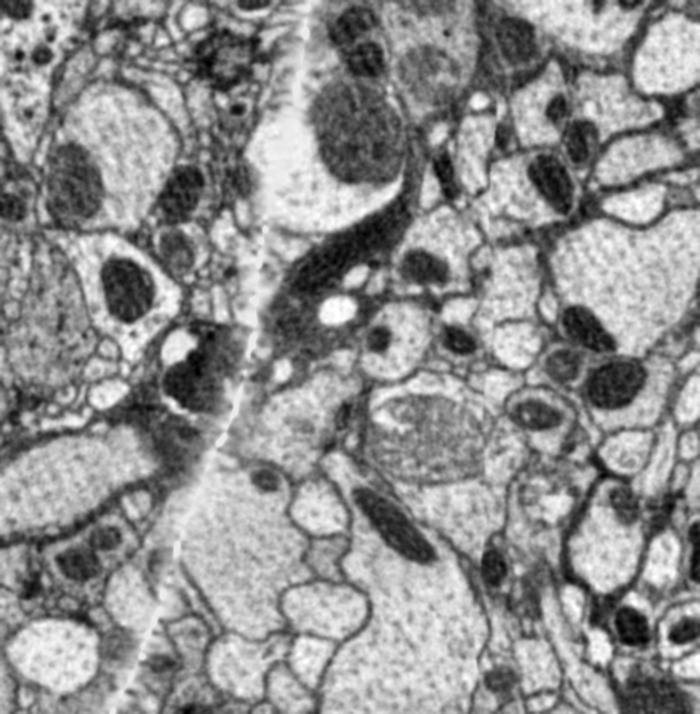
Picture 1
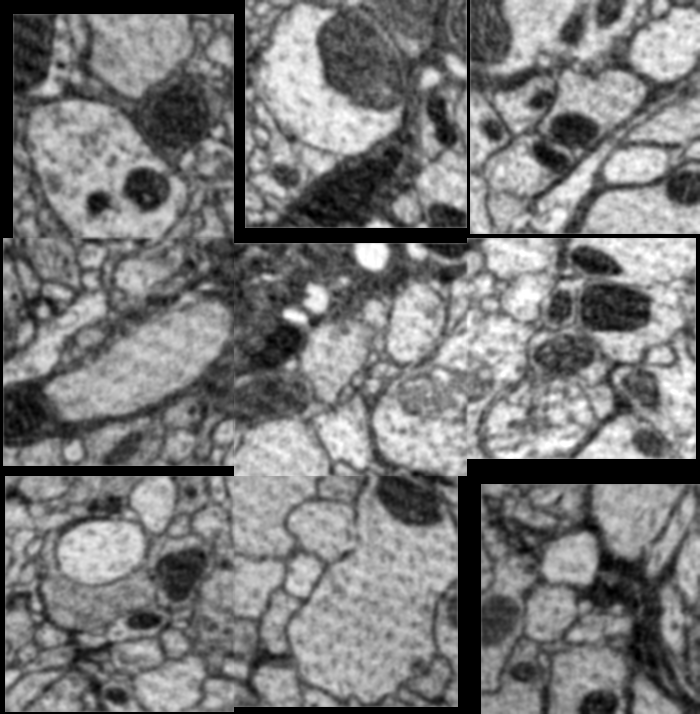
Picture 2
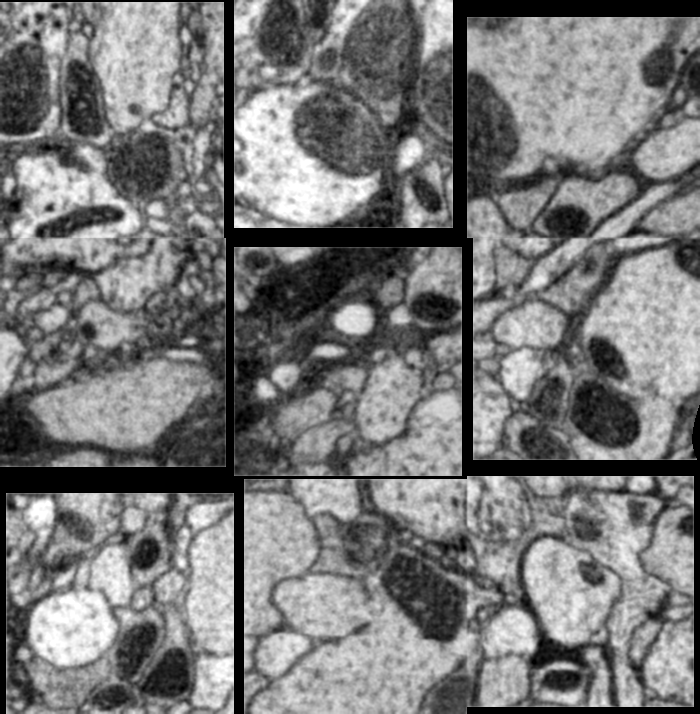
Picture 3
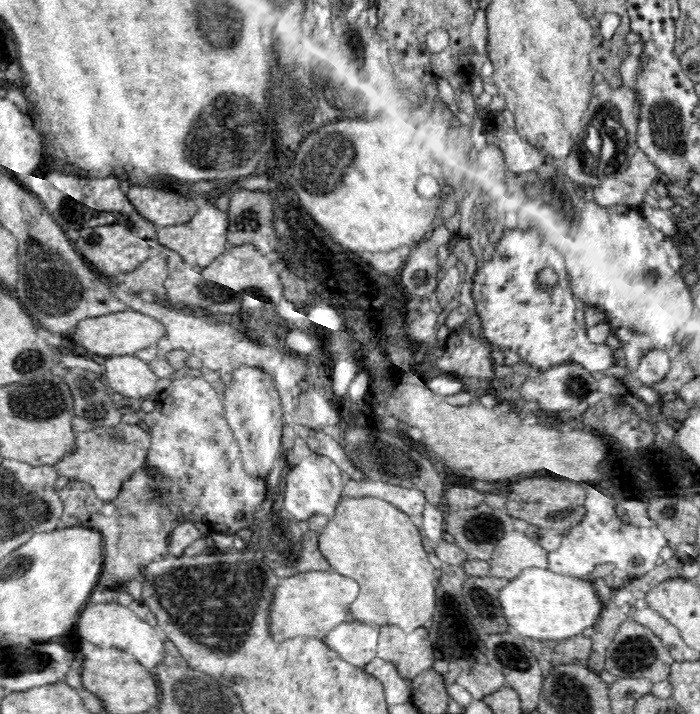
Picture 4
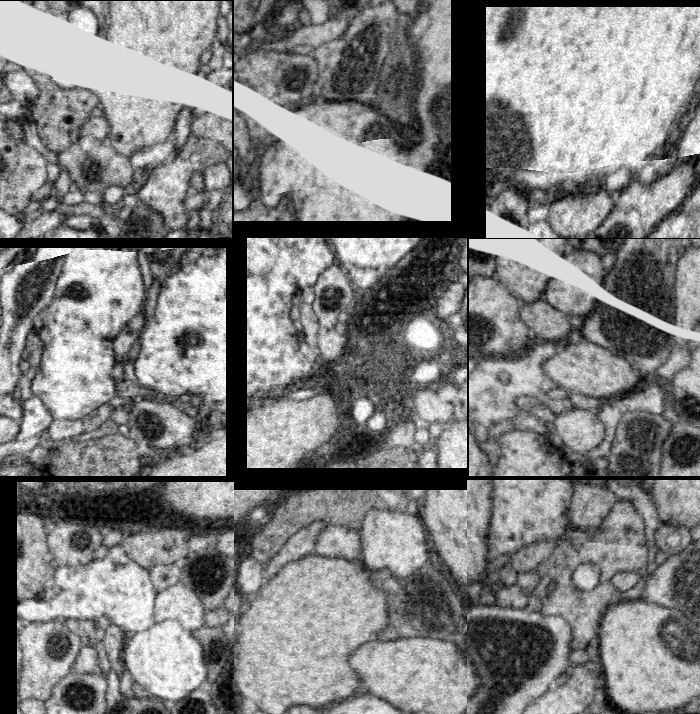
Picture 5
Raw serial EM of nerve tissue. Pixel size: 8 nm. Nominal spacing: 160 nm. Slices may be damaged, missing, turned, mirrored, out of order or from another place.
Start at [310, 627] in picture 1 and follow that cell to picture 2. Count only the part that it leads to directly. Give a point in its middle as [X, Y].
[325, 527]

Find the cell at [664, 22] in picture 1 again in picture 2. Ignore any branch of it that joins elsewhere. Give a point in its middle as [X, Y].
[666, 52]

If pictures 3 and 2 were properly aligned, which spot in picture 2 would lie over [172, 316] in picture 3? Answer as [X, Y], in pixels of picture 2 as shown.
[220, 267]

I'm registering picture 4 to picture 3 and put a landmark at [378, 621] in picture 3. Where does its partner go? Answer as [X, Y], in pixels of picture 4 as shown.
[294, 605]

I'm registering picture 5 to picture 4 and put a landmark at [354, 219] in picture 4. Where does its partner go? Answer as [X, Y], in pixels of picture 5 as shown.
[354, 214]

